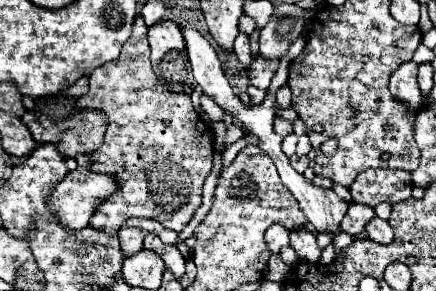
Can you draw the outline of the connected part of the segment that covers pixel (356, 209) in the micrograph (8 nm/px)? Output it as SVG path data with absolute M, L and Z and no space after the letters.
M349 203L349 209L341 221L341 231L355 235L355 231L361 231L365 227L367 221L371 221L371 217L375 217L373 207L361 205L361 203Z

